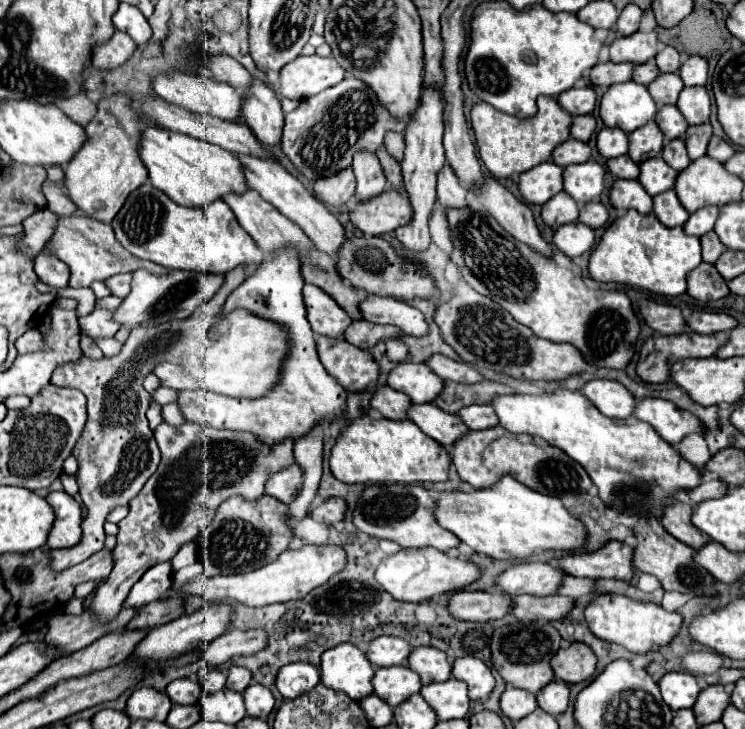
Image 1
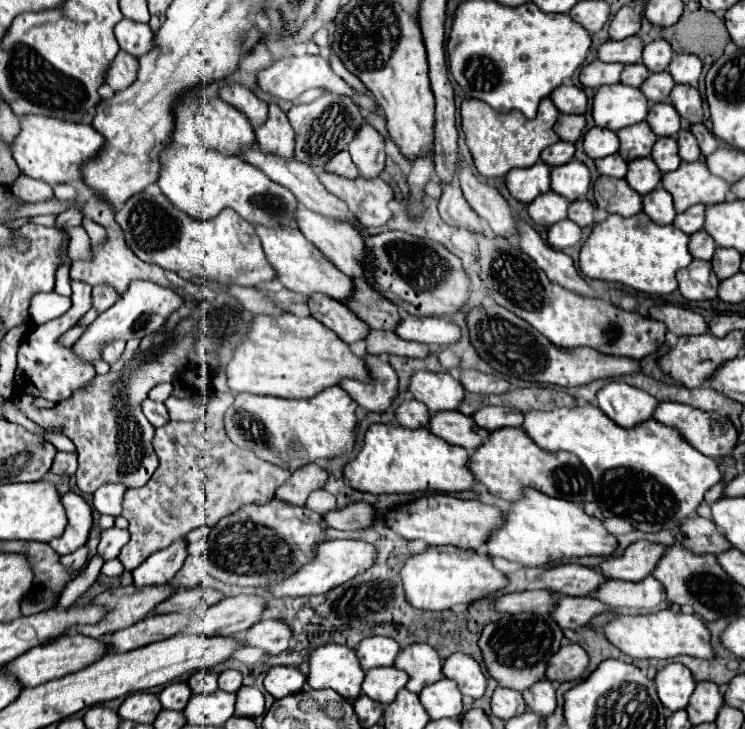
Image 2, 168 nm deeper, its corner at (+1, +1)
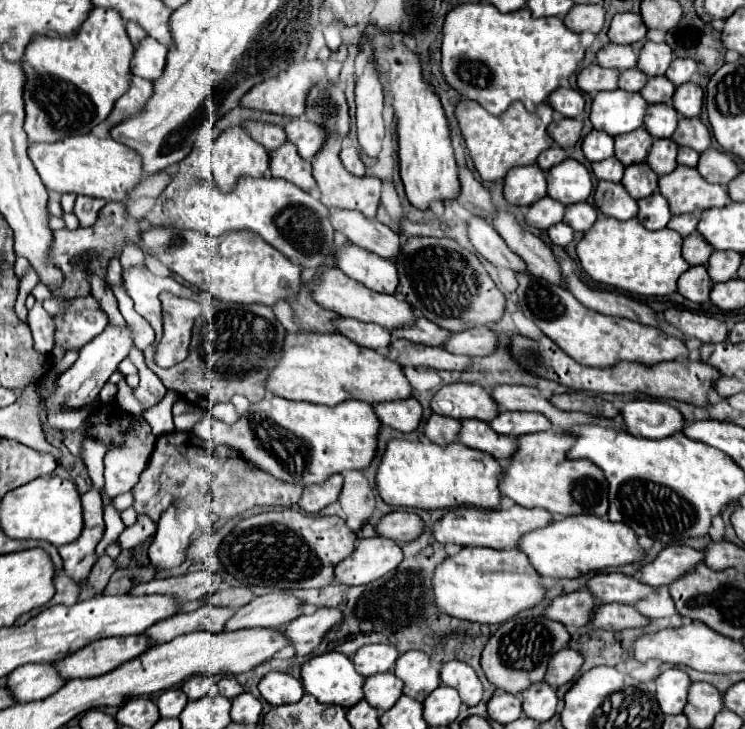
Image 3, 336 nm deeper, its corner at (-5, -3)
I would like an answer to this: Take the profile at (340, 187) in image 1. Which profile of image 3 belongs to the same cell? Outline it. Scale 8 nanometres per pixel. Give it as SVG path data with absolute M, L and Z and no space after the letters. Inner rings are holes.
M345 147L341 151L341 161L343 161L343 165L345 165L345 169L349 173L359 175L359 177L365 175L365 165L363 165L363 161L361 161L361 157L359 157L359 153L357 153L355 147Z

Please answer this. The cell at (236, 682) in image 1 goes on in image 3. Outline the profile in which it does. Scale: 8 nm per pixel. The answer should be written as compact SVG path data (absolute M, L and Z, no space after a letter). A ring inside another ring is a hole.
M223 677L223 679L219 679L217 687L219 687L219 695L225 695L227 699L233 699L233 697L241 695L241 691L243 691L243 687L237 683L235 677Z

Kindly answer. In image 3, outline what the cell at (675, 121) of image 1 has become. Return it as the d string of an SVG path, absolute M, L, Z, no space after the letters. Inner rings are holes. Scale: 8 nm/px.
M649 105L643 127L653 137L671 137L673 131L677 129L677 121L679 115L671 105Z

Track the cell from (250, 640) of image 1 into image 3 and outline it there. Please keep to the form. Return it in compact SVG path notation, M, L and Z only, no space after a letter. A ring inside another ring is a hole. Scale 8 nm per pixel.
M321 607L313 615L303 615L283 627L283 633L289 637L291 645L297 649L297 655L311 655L323 637L337 625L341 625L343 613L333 607Z

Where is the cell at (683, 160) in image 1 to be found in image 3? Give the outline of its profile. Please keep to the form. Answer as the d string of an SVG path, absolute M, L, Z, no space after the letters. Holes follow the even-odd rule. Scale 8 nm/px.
M655 139L647 155L647 165L661 177L677 167L677 143L671 139Z

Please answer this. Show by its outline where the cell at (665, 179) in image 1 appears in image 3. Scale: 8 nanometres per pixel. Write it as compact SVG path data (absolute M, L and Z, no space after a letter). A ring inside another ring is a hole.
M637 163L637 165L625 167L625 175L621 183L631 197L643 199L657 189L657 181L659 181L657 173L647 163Z

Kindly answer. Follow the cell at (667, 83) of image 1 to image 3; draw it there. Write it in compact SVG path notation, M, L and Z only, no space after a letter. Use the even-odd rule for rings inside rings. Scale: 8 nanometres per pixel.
M649 77L645 89L639 91L647 103L671 103L675 85L667 77Z

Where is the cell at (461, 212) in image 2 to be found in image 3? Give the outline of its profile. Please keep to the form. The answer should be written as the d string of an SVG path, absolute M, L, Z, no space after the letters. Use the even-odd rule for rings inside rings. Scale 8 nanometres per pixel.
M473 217L469 221L469 239L477 253L481 253L495 267L505 267L515 273L527 271L525 261L521 261L521 257L515 259L515 253L505 245L505 241L499 237L493 225L489 225L485 219Z

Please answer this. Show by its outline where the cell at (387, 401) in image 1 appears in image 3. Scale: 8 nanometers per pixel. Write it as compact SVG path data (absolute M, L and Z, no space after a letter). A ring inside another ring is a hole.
M431 415L431 419L425 423L425 435L437 445L449 445L459 441L459 429L461 421L443 415Z

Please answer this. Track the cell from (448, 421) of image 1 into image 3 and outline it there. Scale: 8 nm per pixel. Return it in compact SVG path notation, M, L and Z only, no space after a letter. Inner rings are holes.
M471 419L471 421L461 421L461 425L463 427L459 441L463 445L479 451L487 451L501 463L507 463L509 457L517 451L517 441L513 441L513 437L493 431L491 425L485 421Z

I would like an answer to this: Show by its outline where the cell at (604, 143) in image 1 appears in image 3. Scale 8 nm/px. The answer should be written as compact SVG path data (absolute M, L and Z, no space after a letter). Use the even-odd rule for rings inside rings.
M591 131L581 143L583 155L587 161L603 161L613 155L613 137L603 131Z

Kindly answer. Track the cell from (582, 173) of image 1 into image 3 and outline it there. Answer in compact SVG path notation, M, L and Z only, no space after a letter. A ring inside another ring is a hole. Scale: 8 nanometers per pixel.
M565 159L547 171L547 195L563 205L585 201L593 191L589 171L575 159Z

